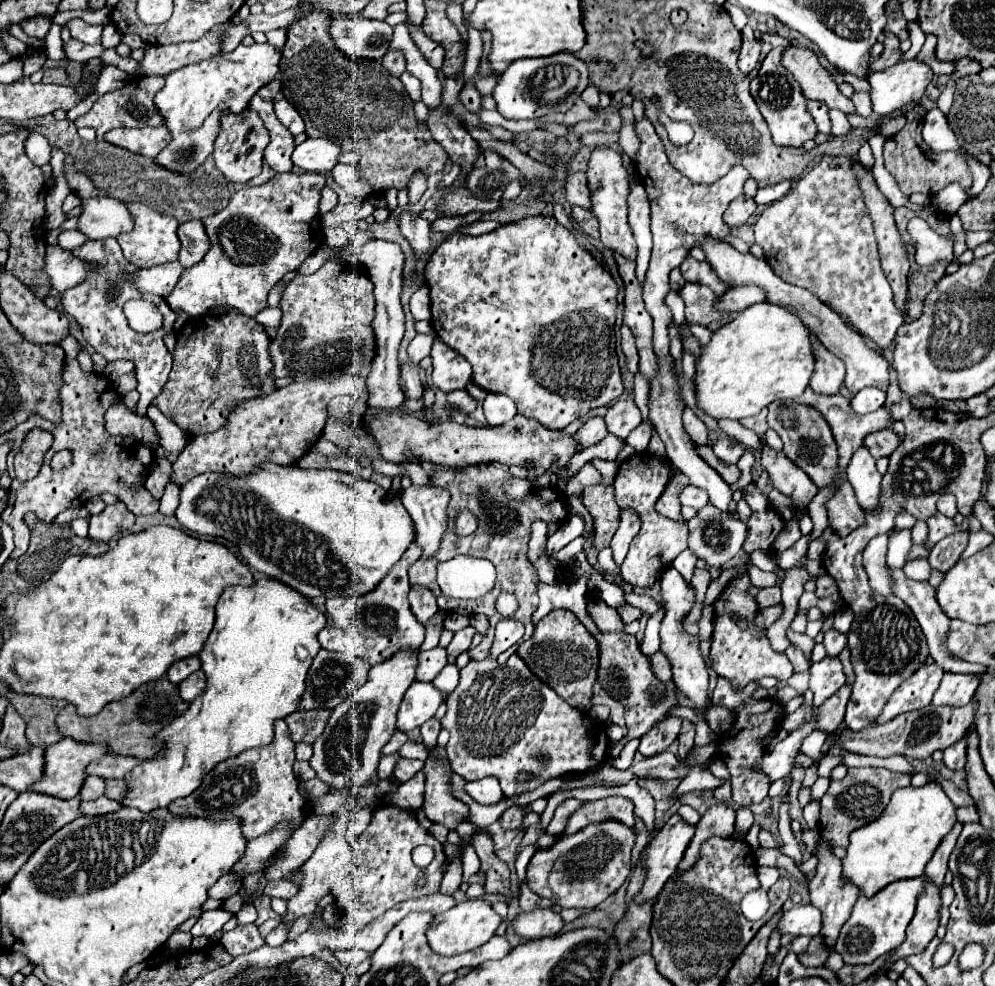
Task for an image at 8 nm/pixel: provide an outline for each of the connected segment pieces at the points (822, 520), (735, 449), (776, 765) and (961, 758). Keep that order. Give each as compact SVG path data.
M830 484L830 488L820 488L818 494L816 494L816 496L810 500L810 504L808 504L808 514L810 514L812 522L814 522L812 540L818 538L818 534L826 528L826 522L828 522L828 514L826 514L826 500L834 494L834 490L836 490L836 488L832 488L832 484Z
M720 438L712 448L714 448L714 454L726 464L736 464L740 460L742 452L744 452L742 444L738 444L738 442L730 440L730 438Z
M818 708L812 710L812 718L800 726L798 730L790 732L784 740L780 740L778 744L774 746L768 746L764 758L762 758L762 766L758 766L760 770L764 770L768 776L772 776L770 780L778 780L778 778L784 778L790 774L790 770L794 768L794 762L796 762L796 756L800 752L800 746L804 742L804 738L814 730L812 724L816 724L816 712Z
M968 734L958 740L956 744L952 744L952 748L944 750L944 764L950 770L962 770L966 764L966 742L968 742Z

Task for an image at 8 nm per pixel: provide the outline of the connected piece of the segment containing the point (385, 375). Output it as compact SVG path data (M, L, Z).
M374 240L366 246L358 248L346 248L334 256L334 260L342 262L362 262L370 280L374 282L374 296L376 296L376 318L374 318L374 330L376 330L376 346L378 356L372 362L372 370L366 380L368 388L368 406L378 410L394 410L404 402L404 392L400 388L400 364L398 364L398 346L404 336L404 312L400 304L400 292L402 292L402 270L404 270L404 252L400 250L400 244L390 240Z

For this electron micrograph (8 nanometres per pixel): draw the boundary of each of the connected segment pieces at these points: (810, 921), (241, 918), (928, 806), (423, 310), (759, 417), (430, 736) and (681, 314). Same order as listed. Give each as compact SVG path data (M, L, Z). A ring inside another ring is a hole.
M798 904L790 910L784 910L784 914L778 920L778 928L782 934L816 936L822 928L822 912L816 910L812 904Z
M244 904L235 916L239 924L254 923L257 919L257 911L253 904Z
M934 780L920 788L898 788L878 820L852 832L848 854L842 860L844 878L852 880L866 896L872 896L894 880L922 876L940 840L956 822L956 806Z
M422 285L412 294L410 298L410 310L417 321L431 320L428 286Z
M760 412L760 414L756 414L756 416L744 418L744 420L740 420L740 424L742 424L744 428L754 430L760 438L762 438L762 434L768 430L768 424L766 424L766 412Z
M432 718L432 720L428 720L428 722L424 722L422 726L420 726L420 730L422 730L422 742L428 746L428 750L436 744L436 738L438 738L438 732L440 732L440 722L436 720L436 718Z
M670 289L667 296L665 297L665 304L668 305L669 309L672 312L673 320L678 330L678 335L680 339L682 339L680 325L683 322L683 318L685 318L685 304L683 300L679 297L678 292L673 289Z

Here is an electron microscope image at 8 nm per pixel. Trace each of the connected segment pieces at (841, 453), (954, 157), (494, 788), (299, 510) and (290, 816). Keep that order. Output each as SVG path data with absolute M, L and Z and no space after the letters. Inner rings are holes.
M808 386L808 388L804 390L804 394L796 398L796 402L802 402L802 404L808 404L808 406L816 408L816 410L824 416L824 420L830 424L830 428L832 428L832 432L834 432L834 440L836 440L836 444L838 444L838 478L840 478L840 480L846 480L846 466L848 466L848 462L850 462L850 456L852 456L852 452L864 442L864 438L866 438L870 432L876 432L876 430L886 428L886 426L892 426L892 418L888 416L888 412L884 412L884 408L880 408L880 410L876 410L876 412L872 412L872 414L860 416L860 414L852 412L850 400L844 398L842 394L836 394L836 396L818 396L818 394L814 394L812 388Z
M922 118L913 121L912 124L906 124L896 136L888 138L886 146L884 146L884 168L896 178L902 194L910 196L914 192L922 192L922 194L932 196L952 182L958 182L964 190L968 190L972 186L972 174L970 174L964 158L956 152L942 152L942 154L932 152L922 142L922 134L920 134L922 127Z
M486 776L482 780L474 780L466 784L466 792L482 806L492 806L500 800L504 800L504 794L500 792L500 782L492 776Z
M262 464L260 466L260 474L252 472L244 478L232 478L226 474L200 474L196 478L192 478L190 482L186 482L182 486L182 494L180 494L180 506L176 510L176 516L180 520L180 524L196 534L204 534L204 536L222 536L230 542L234 542L238 546L238 550L242 552L242 556L246 558L246 562L250 564L250 568L262 572L268 578L276 578L288 586L292 586L294 590L298 590L300 594L314 598L314 596L326 596L326 598L358 598L364 596L368 592L372 592L372 588L376 588L376 584L380 584L380 580L392 570L392 566L402 558L402 554L406 552L406 548L410 546L410 542L414 542L416 538L416 524L412 524L412 518L408 516L408 510L400 504L400 498L394 496L392 500L388 498L388 492L370 482L370 480L362 480L356 478L354 474L346 474L346 472L338 472L338 470L306 470L306 468L298 468L298 466L276 466L276 464ZM222 506L228 508L228 518L224 516Z
M276 720L274 724L274 738L272 744L264 748L252 748L240 752L240 756L232 756L222 760L208 776L204 776L200 788L192 792L188 798L174 800L168 810L180 816L202 816L212 820L224 818L242 818L244 836L256 838L272 830L280 820L292 822L296 828L306 818L306 800L298 792L298 780L292 772L294 764L294 744L288 736L288 728L284 720Z

